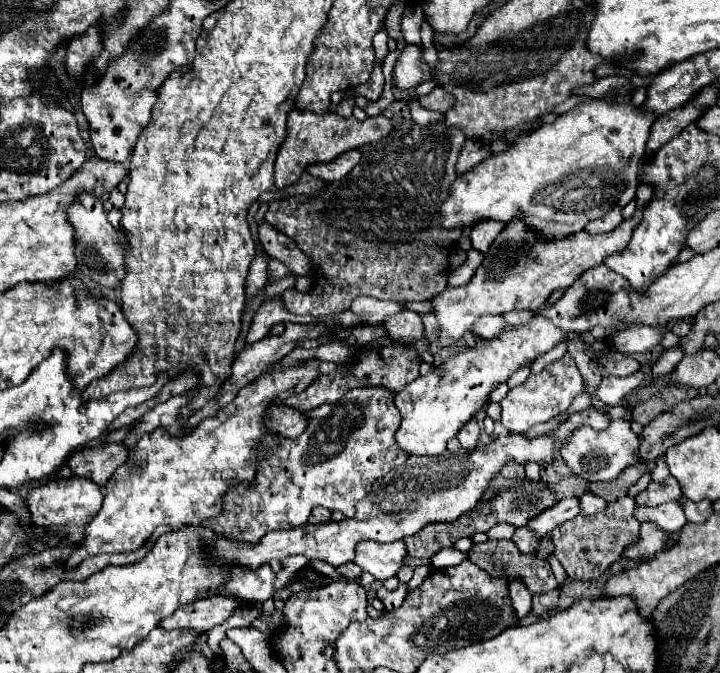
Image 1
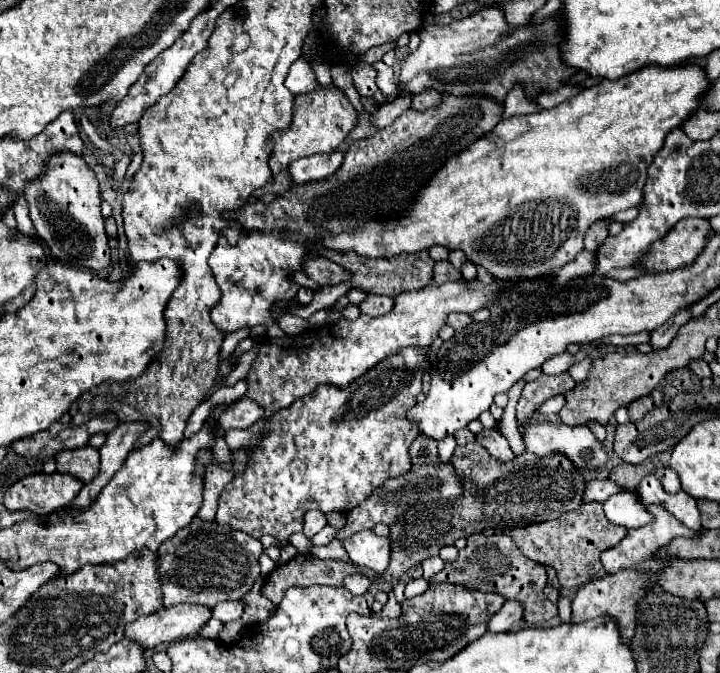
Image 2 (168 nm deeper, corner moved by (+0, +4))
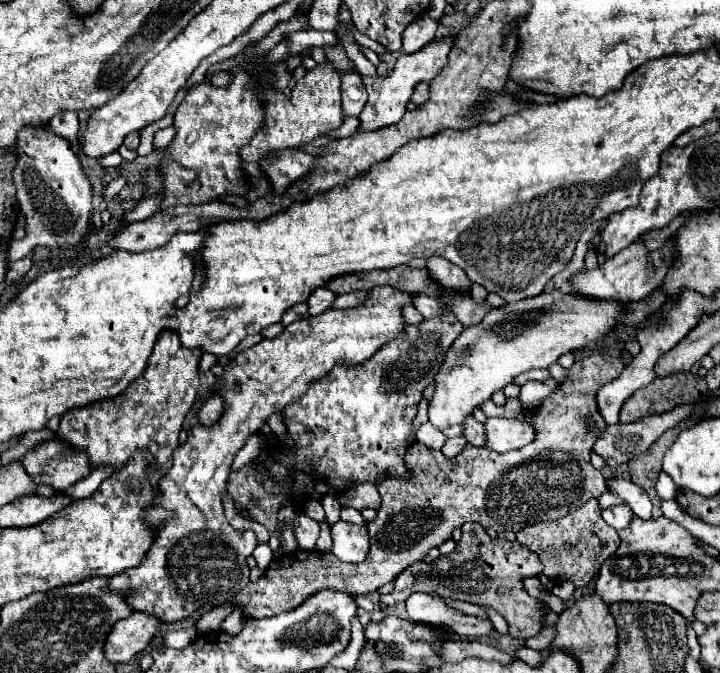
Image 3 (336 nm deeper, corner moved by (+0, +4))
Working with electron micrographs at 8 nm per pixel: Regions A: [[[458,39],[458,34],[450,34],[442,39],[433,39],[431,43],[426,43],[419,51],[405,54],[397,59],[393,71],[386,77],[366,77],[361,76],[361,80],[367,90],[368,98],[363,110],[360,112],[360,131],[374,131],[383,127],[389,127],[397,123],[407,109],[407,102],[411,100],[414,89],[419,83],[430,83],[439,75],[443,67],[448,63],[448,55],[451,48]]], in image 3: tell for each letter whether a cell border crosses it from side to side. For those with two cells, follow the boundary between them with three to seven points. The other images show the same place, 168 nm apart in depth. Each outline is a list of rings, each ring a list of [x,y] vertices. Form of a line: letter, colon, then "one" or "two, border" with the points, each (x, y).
A: one

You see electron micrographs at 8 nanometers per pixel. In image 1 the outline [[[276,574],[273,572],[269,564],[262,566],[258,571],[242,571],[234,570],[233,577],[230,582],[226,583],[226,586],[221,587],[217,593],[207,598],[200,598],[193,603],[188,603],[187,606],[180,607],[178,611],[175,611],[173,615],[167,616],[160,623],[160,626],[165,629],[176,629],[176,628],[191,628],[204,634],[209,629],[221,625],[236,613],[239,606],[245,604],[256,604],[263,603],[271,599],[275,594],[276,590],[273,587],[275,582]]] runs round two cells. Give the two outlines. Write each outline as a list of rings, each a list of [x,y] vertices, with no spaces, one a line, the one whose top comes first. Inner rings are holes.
[[[269,564],[262,566],[258,571],[234,570],[233,577],[226,586],[221,587],[218,594],[236,595],[245,604],[263,603],[271,599],[276,590],[273,587],[276,574]]]
[[[215,593],[180,607],[173,615],[163,619],[160,626],[168,630],[191,628],[205,634],[209,629],[227,621],[242,605],[245,605],[244,601],[236,595]]]

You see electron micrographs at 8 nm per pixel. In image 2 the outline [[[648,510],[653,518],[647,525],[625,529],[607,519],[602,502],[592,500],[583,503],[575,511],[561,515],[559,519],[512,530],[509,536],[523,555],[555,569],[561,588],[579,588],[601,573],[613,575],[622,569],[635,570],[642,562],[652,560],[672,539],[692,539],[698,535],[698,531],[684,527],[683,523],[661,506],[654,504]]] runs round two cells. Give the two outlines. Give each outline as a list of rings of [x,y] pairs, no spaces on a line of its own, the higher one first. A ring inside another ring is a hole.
[[[592,500],[559,519],[512,530],[509,536],[523,555],[555,569],[561,588],[571,589],[579,588],[603,573],[601,554],[618,546],[626,533],[625,527],[616,526],[607,519],[602,502]]]
[[[654,504],[650,506],[648,510],[653,514],[653,518],[647,525],[627,529],[626,535],[621,539],[618,546],[603,551],[600,557],[601,564],[603,565],[603,574],[613,575],[618,573],[618,571],[622,571],[622,569],[635,570],[642,562],[652,560],[660,549],[665,547],[668,543],[671,543],[672,539],[678,537],[692,539],[698,535],[698,531],[692,531],[692,529],[684,527],[683,523],[678,521],[678,519],[674,517],[672,513],[665,510],[665,508]]]

